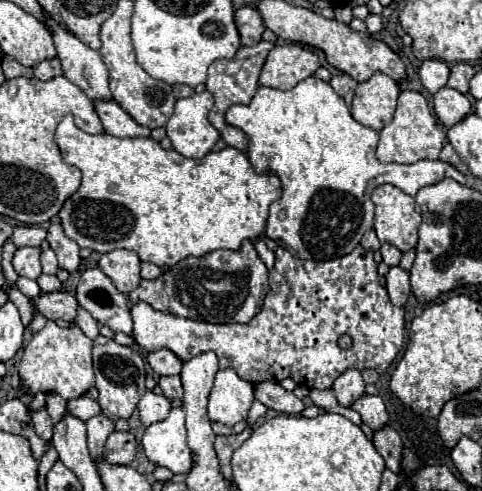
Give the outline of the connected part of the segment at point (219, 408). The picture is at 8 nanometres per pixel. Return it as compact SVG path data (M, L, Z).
M232 368L218 370L214 388L208 400L208 418L212 422L222 422L234 426L248 418L248 410L254 402L254 386L242 380Z

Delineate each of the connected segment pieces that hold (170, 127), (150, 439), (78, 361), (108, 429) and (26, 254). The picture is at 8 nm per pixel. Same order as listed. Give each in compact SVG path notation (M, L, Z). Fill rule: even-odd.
M208 90L190 98L176 100L176 110L166 124L172 148L186 158L204 158L220 138L216 128L208 122L208 112L214 106L214 98Z
M172 408L168 418L146 428L142 436L144 454L150 462L170 468L174 474L190 472L192 452L186 442L186 412Z
M48 322L40 332L34 334L30 344L24 348L18 372L32 394L56 392L66 400L78 398L94 386L92 340L86 338L78 326L60 328L54 322Z
M100 412L90 420L86 420L86 428L88 428L88 450L92 458L100 458L108 434L114 432L114 422Z
M18 248L12 258L12 266L18 272L18 276L26 276L30 280L36 280L42 274L40 266L40 250L38 248Z

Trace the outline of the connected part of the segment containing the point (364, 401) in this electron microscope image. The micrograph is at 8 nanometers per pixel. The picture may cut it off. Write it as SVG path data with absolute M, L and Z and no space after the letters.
M364 394L358 400L354 400L350 408L356 410L362 416L362 422L368 424L372 430L382 428L388 422L388 412L386 412L386 406L380 396Z

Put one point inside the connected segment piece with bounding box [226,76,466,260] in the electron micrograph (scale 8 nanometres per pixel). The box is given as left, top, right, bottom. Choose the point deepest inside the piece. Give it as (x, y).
(326, 161)

